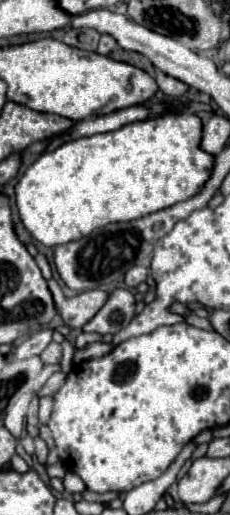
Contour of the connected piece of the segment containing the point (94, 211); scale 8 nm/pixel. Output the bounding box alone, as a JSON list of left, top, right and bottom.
[16,114,214,248]

